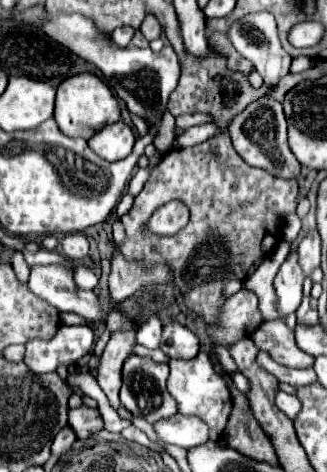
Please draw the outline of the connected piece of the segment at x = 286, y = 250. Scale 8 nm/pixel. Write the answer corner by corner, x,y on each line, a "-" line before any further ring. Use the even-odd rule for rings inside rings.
282,240
276,248
274,254
270,254
268,258
264,258
264,262
260,266
256,266
256,270
248,276
248,280
244,282
246,288
252,288
258,298
260,298
260,310
264,320
274,320
278,318
276,310
276,294
274,294
274,276
280,270
282,262
286,260
286,256
290,254
290,242

